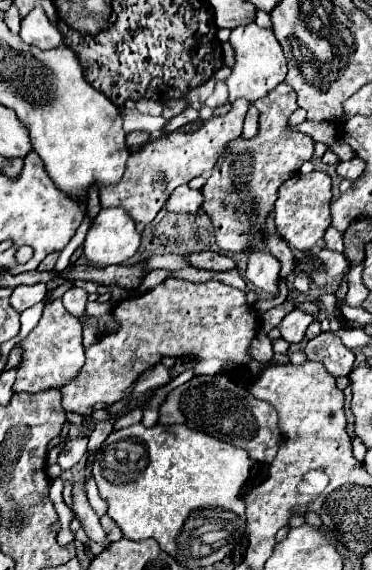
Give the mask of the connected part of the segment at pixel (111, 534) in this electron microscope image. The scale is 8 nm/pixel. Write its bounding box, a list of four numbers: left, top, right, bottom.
[100,515,124,541]

